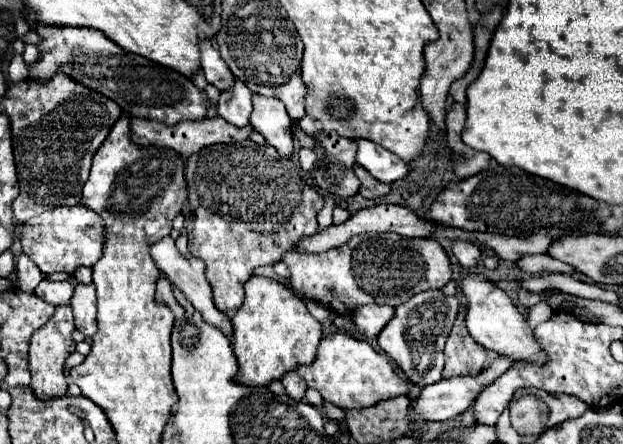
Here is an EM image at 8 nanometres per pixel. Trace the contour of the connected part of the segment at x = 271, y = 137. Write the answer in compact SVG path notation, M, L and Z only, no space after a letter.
M252 95L254 111L250 115L250 125L266 137L266 143L276 147L276 151L290 159L292 155L292 119L280 99Z

